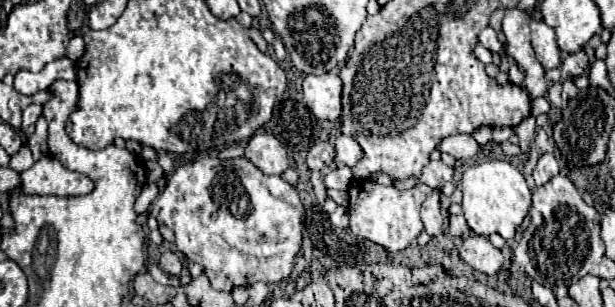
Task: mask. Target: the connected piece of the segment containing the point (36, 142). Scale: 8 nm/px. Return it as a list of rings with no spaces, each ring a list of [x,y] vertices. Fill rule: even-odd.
[[[41,115],[39,121],[37,121],[37,131],[35,131],[35,137],[31,137],[31,141],[27,141],[29,147],[31,147],[31,153],[33,153],[33,159],[39,159],[47,153],[47,121],[45,117]]]

